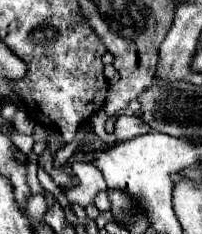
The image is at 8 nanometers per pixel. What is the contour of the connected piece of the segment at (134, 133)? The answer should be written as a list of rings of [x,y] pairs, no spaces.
[[[119,116],[115,122],[115,130],[113,130],[117,140],[137,138],[137,136],[149,134],[149,132],[153,132],[151,126],[147,126],[139,116]]]

